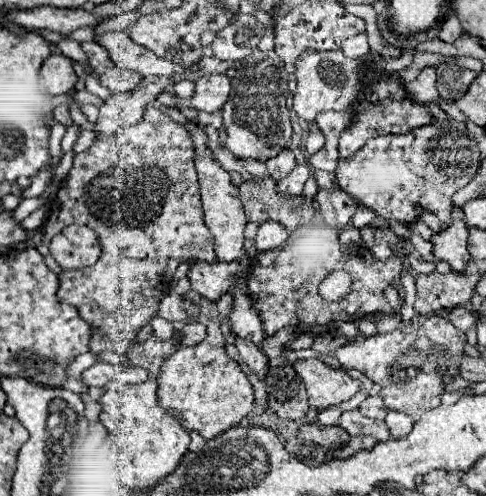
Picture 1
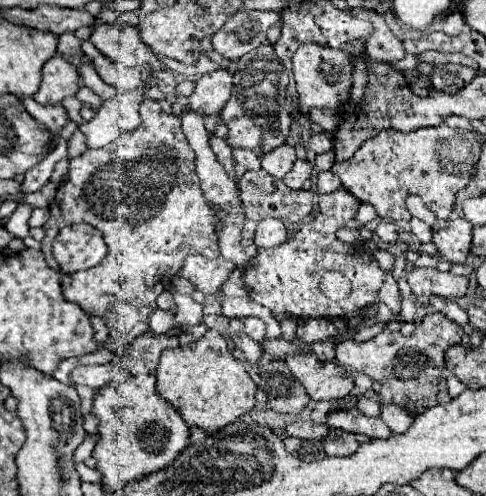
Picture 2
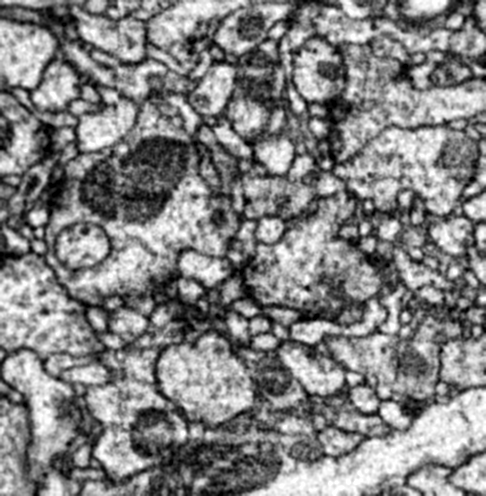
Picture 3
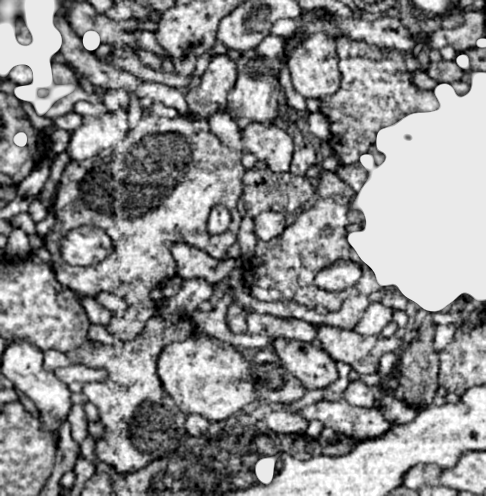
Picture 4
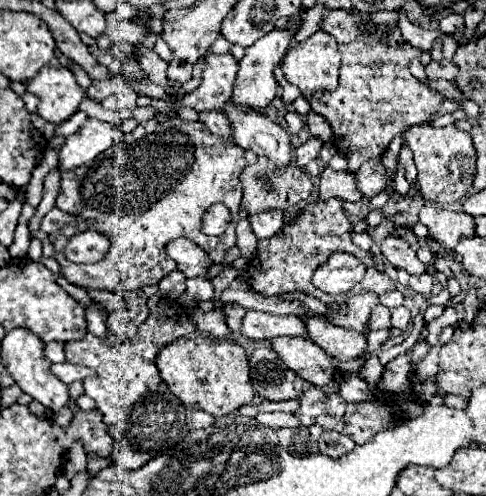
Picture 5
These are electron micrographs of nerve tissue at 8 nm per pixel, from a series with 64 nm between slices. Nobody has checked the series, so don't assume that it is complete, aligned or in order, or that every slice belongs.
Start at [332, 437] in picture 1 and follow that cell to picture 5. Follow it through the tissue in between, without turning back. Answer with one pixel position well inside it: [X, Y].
[280, 419]

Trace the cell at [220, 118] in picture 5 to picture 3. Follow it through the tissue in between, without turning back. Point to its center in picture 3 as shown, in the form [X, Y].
[231, 140]

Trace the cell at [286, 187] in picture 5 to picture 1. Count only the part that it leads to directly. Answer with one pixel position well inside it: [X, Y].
[261, 197]

